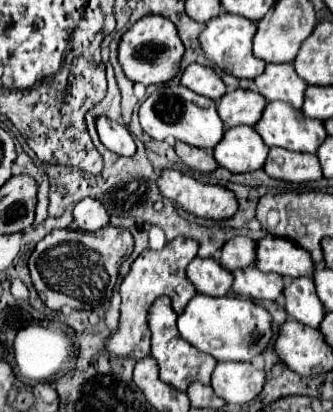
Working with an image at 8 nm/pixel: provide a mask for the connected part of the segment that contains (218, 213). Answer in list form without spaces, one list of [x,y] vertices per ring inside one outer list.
[[[174,169],[160,171],[158,189],[166,199],[174,201],[184,211],[194,213],[196,217],[202,219],[214,219],[214,221],[228,219],[238,209],[232,191],[220,185],[200,183]]]

